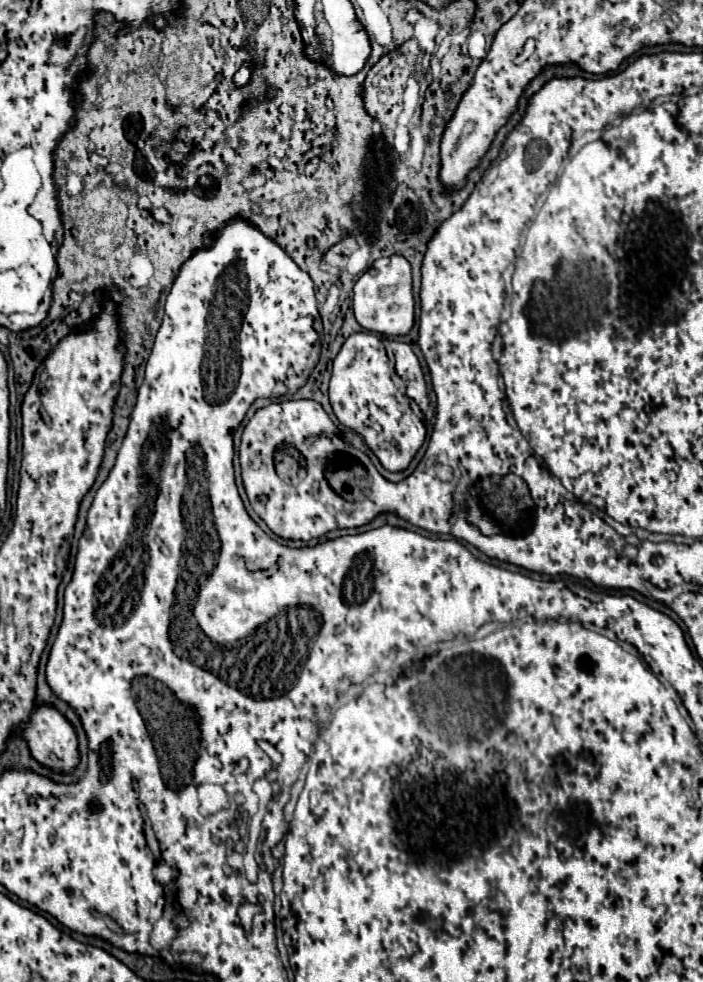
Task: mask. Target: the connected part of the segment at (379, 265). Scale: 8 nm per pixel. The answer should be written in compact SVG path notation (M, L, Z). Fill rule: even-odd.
M402 256L378 258L354 284L354 316L366 330L404 336L414 326L414 298L412 298L412 276L410 264Z

